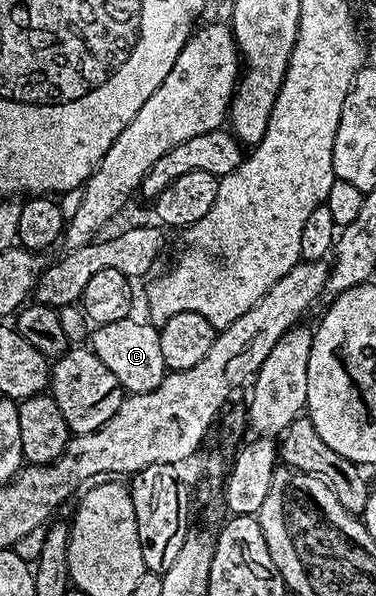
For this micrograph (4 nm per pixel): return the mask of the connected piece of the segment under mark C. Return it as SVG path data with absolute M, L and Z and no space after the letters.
M131 316L97 325L88 339L89 349L122 385L127 393L148 393L154 390L167 376L165 358L162 355L162 344L159 329L149 321L140 322Z

